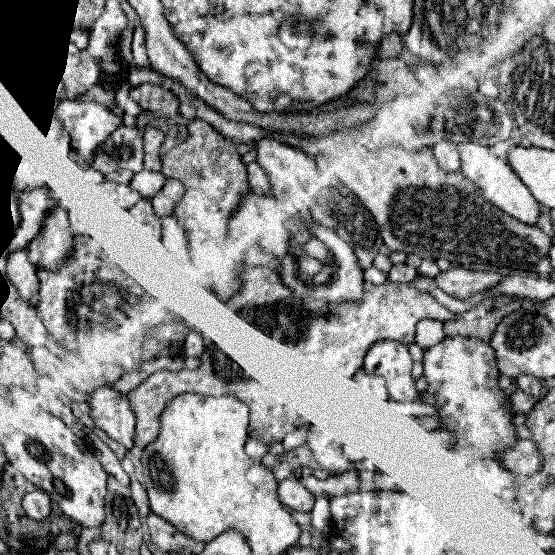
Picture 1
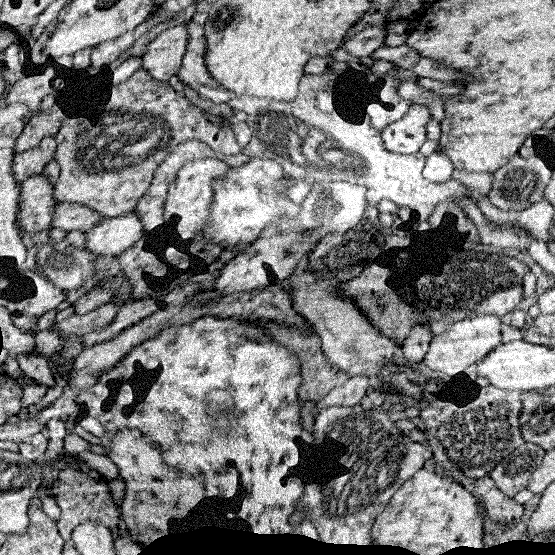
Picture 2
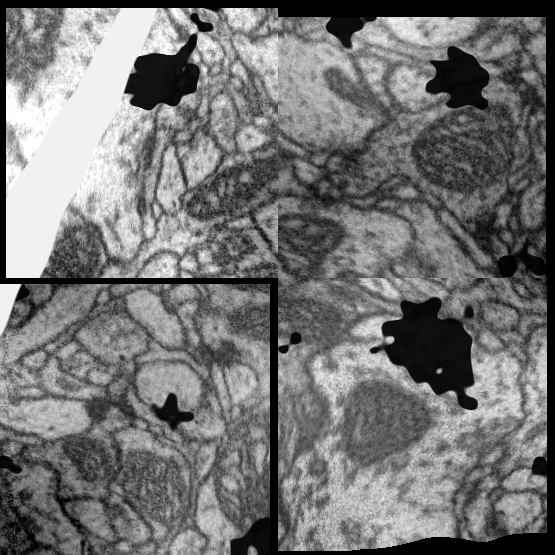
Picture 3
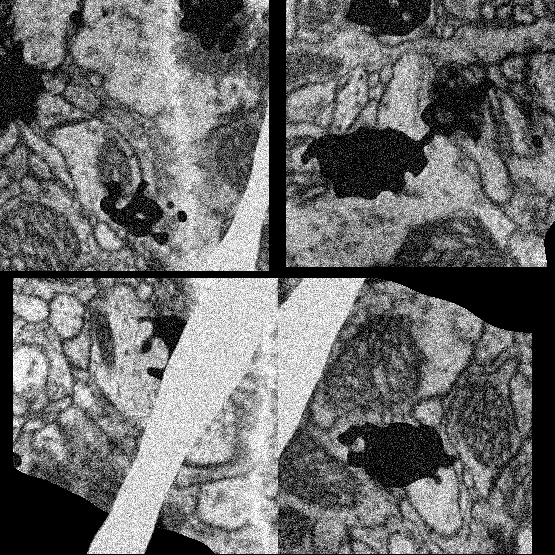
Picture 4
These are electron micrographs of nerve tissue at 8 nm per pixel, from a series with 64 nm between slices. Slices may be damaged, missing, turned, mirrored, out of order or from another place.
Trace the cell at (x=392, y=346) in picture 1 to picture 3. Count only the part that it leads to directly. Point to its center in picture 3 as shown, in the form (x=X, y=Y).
(x=170, y=190)

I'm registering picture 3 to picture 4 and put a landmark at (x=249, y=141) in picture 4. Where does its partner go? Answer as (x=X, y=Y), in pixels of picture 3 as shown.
(x=307, y=332)

